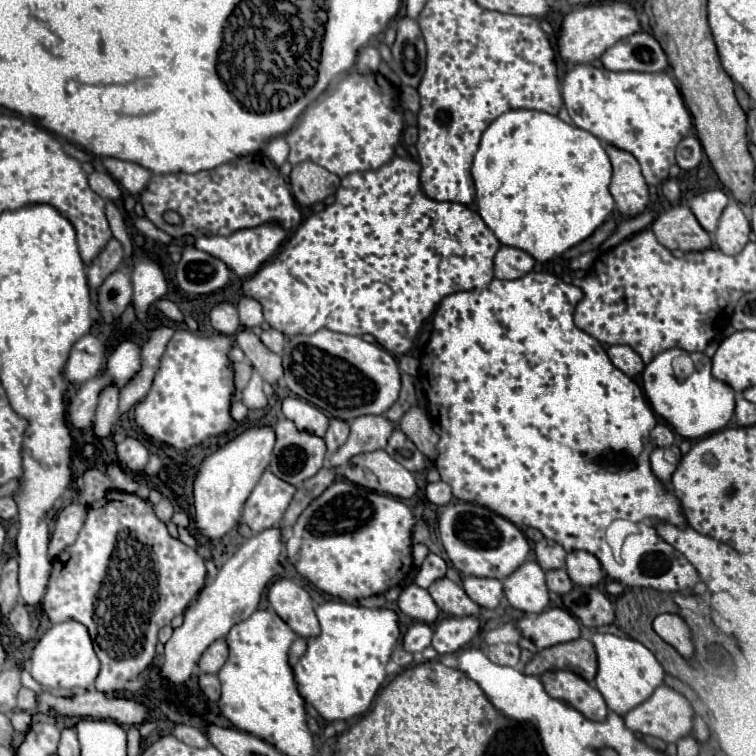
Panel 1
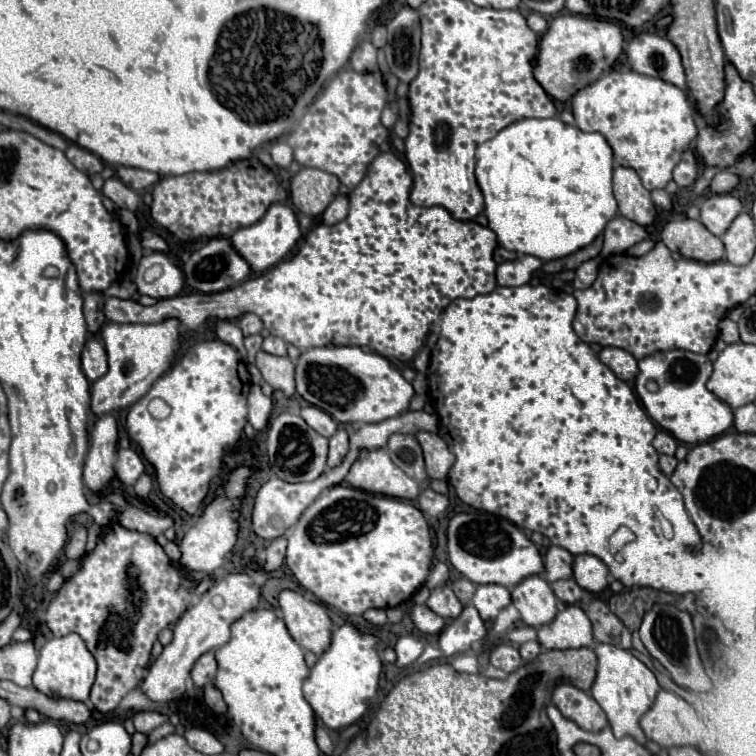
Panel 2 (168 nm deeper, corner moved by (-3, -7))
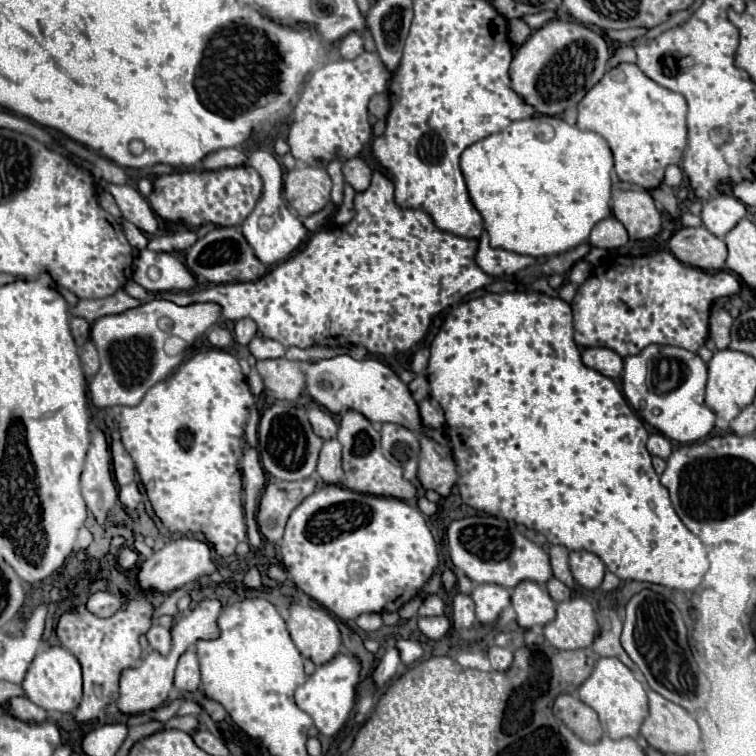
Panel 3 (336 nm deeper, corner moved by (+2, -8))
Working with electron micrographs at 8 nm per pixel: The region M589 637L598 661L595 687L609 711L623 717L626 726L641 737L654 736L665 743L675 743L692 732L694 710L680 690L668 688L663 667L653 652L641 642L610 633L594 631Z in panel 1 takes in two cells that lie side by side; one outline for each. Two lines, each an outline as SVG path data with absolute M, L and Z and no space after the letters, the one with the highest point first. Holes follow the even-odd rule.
M600 631L592 632L589 637L596 649L598 661L595 687L602 694L609 711L623 717L629 710L645 702L658 686L666 682L667 677L663 667L653 652L641 642Z
M664 682L658 686L645 702L632 708L623 716L626 726L638 736L654 736L665 743L675 743L692 732L692 721L695 715L692 706L682 696L680 690L672 690L672 688L668 688L667 684Z

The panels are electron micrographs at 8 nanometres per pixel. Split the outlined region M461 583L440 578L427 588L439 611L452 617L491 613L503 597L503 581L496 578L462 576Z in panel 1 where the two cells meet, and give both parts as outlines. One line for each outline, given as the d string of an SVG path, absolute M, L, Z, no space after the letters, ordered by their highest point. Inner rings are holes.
M462 576L461 587L468 597L476 602L482 612L491 613L500 604L503 597L503 581L496 578L479 576Z
M447 577L440 578L427 588L439 611L452 617L479 615L483 612L480 606L473 602L468 594L464 592L461 583L449 580Z

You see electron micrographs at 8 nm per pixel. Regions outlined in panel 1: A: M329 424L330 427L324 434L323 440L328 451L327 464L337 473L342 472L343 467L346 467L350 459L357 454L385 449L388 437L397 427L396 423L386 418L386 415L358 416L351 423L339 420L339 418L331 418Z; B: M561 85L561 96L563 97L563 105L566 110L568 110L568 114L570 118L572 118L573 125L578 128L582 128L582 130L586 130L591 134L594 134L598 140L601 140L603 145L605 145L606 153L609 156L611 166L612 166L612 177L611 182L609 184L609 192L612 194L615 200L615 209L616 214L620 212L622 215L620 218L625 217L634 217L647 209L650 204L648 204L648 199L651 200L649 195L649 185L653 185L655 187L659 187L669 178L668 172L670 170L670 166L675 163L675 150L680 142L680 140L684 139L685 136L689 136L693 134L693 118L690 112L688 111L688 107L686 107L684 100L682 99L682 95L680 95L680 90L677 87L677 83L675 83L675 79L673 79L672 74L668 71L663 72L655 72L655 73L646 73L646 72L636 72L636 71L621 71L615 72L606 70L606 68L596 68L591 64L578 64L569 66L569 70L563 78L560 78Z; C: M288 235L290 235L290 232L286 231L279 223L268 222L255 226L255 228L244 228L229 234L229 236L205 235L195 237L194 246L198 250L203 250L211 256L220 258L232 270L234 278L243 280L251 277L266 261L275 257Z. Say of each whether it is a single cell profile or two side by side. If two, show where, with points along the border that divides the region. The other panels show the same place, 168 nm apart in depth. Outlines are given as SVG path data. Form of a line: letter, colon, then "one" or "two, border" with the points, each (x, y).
A: two, border (349, 423), (349, 431), (345, 440), (328, 454)
B: two, border (605, 145), (613, 145), (627, 151), (639, 163), (640, 171), (648, 185)
C: one

